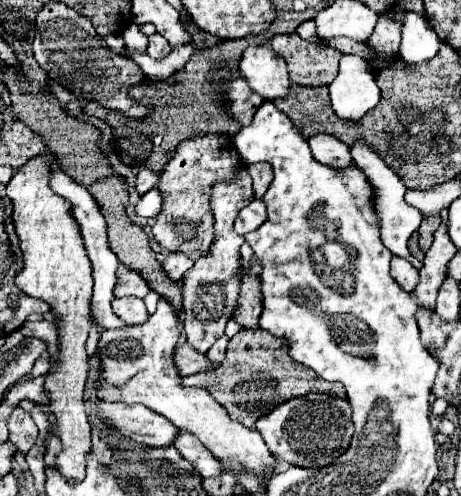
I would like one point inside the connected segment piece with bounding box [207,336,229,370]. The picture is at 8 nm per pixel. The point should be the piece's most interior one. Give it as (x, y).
(216, 355)

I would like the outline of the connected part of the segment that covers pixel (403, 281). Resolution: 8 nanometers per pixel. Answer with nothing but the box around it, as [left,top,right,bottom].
[391,256,419,292]

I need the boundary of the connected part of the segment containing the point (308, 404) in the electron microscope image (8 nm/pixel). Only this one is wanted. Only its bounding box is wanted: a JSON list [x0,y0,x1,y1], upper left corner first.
[255,394,353,468]

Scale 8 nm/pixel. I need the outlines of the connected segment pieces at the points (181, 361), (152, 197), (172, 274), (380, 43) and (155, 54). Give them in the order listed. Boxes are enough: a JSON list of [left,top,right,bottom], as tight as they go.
[[175,342,209,376],[135,190,161,218],[161,252,193,282],[367,14,401,56],[147,34,173,60]]

